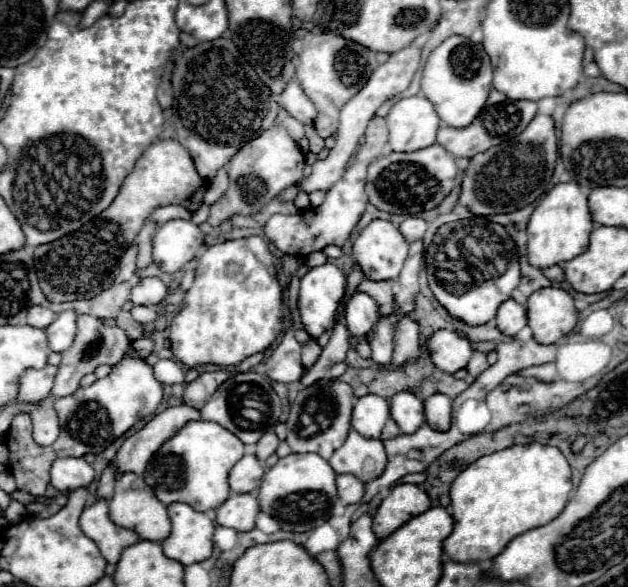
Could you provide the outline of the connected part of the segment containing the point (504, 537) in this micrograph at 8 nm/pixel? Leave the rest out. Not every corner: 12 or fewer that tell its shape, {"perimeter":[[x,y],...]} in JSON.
{"perimeter":[[513,445],[451,485],[443,553],[495,559],[571,493],[557,447]]}

